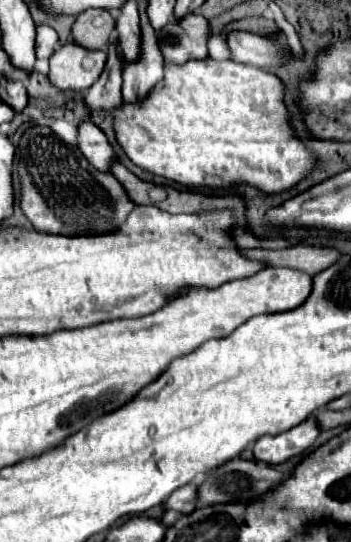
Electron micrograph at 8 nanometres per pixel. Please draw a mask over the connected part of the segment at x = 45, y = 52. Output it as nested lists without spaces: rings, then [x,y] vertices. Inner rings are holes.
[[[48,25],[36,27],[36,33],[38,33],[36,35],[36,57],[50,59],[56,49],[56,43],[58,43],[58,33]]]

